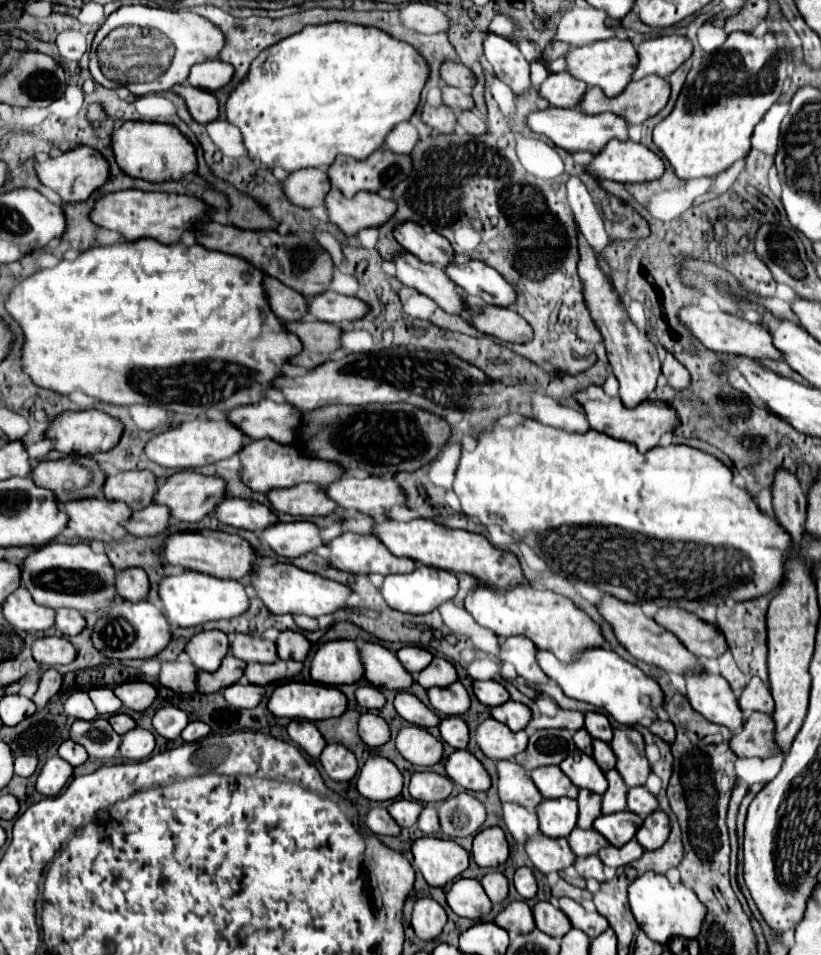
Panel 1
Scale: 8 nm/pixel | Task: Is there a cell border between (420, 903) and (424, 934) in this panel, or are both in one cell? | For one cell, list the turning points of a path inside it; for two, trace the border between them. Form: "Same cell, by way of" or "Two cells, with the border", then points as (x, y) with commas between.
Same cell, by way of (422, 919)

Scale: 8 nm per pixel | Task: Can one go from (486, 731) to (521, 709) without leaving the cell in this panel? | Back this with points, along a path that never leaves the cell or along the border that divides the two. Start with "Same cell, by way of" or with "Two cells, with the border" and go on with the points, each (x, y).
Two cells, with the border (491, 717), (507, 725), (513, 732), (525, 729)

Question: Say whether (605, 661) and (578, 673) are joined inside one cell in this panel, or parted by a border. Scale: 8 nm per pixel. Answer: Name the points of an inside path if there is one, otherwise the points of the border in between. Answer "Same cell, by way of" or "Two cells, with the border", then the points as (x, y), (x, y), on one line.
Same cell, by way of (591, 670)

